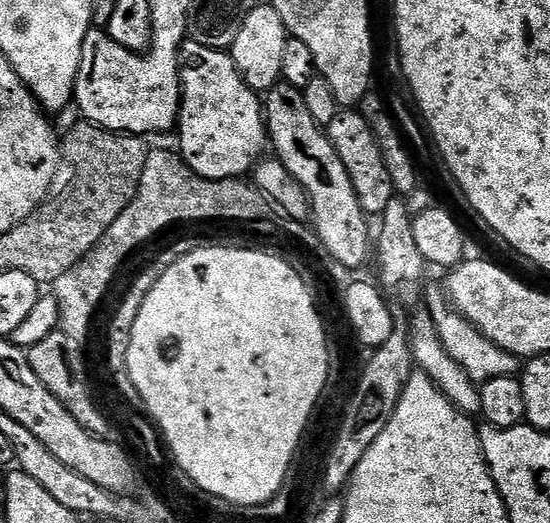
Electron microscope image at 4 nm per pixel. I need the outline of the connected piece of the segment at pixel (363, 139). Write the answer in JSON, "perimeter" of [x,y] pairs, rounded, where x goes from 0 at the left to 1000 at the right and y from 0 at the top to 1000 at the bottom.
{"perimeter":[[[627,205],[613,214],[609,228],[602,228],[595,252],[609,289],[616,289],[616,304],[624,304],[624,315],[631,319],[631,335],[638,335],[638,358],[645,358],[653,396],[660,396],[673,417],[691,417],[704,403],[711,380],[724,375],[724,367],[711,350],[711,327],[704,327],[704,312],[675,235],[667,235],[664,222],[647,207]]]}

